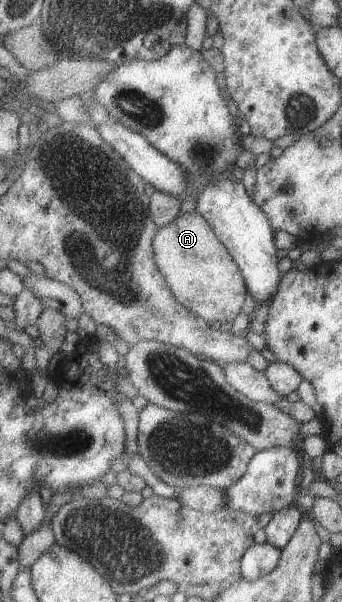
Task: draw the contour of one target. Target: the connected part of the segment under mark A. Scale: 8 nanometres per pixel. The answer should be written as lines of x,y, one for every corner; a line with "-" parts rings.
198,210
179,216
175,222
167,224
167,226
161,226
155,240
153,240
153,246
156,248
157,266
168,279
169,286
172,287
177,300
184,304
185,308
208,322
219,323
233,322
243,312
241,310
243,310
245,298
250,292
241,267
214,230
212,223

